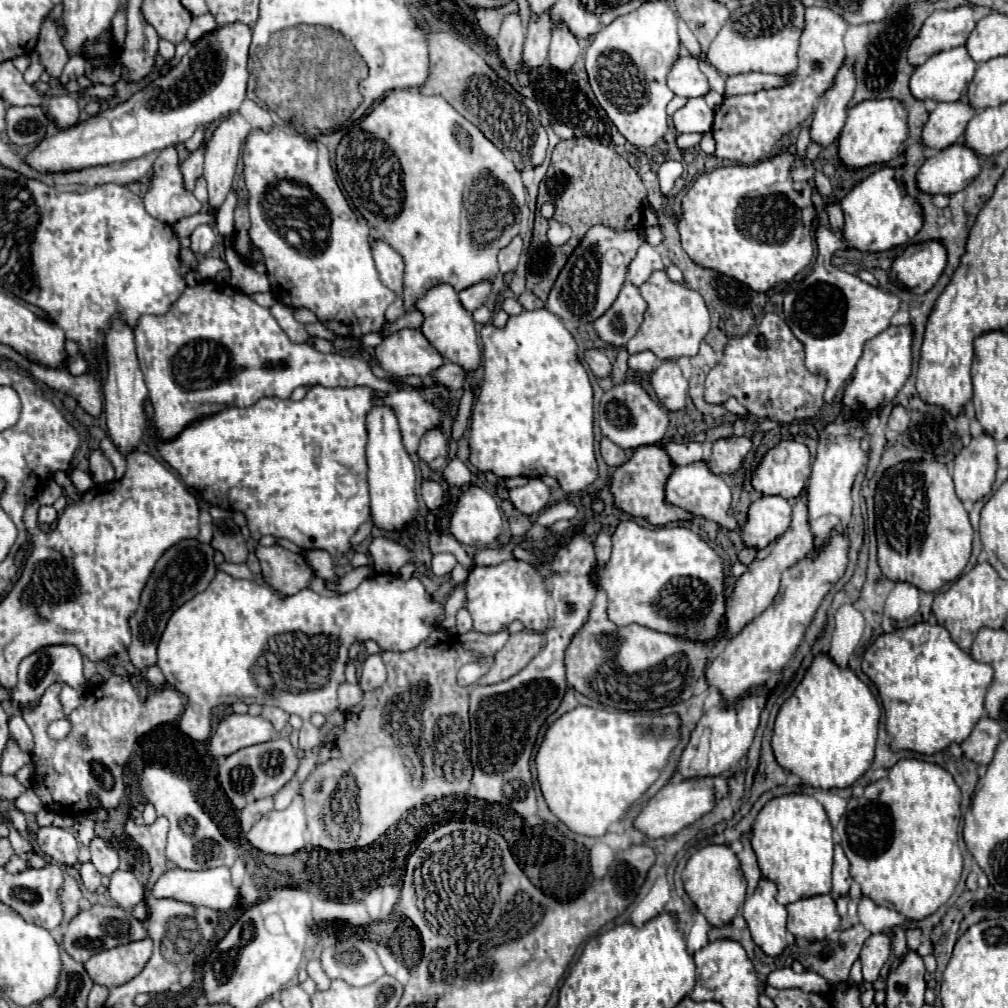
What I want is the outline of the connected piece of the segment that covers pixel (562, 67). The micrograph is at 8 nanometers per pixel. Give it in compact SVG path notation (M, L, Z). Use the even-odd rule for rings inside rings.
M558 25L552 31L552 43L550 43L550 55L548 61L556 71L568 71L580 55L578 39L564 27Z

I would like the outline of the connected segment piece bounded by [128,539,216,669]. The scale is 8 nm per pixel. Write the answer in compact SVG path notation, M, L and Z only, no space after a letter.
M184 539L172 549L164 551L156 567L152 569L142 595L140 595L140 605L136 613L130 617L130 629L132 629L132 641L128 645L130 661L138 669L146 669L156 663L156 645L162 637L162 631L168 623L168 617L174 613L176 607L184 605L190 601L196 593L204 591L210 581L216 575L216 563L214 563L214 549L212 545L200 543L198 539Z

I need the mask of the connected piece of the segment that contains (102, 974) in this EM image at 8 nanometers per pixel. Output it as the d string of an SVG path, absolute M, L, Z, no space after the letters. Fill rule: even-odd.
M146 937L142 941L132 941L128 945L106 949L90 957L84 963L84 967L94 983L112 989L134 979L144 969L150 955L152 955L152 939Z

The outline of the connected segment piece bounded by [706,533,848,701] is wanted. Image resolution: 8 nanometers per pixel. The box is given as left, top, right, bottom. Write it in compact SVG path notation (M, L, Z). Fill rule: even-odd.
M832 533L828 545L820 553L810 553L808 557L804 557L804 561L788 569L774 603L764 613L760 613L752 623L748 623L742 629L742 633L738 633L732 641L726 641L714 653L706 669L708 685L718 689L726 701L736 701L736 697L744 697L748 689L756 685L766 685L766 681L772 677L774 671L784 669L790 663L824 595L844 575L846 563L848 563L848 539L846 535Z

